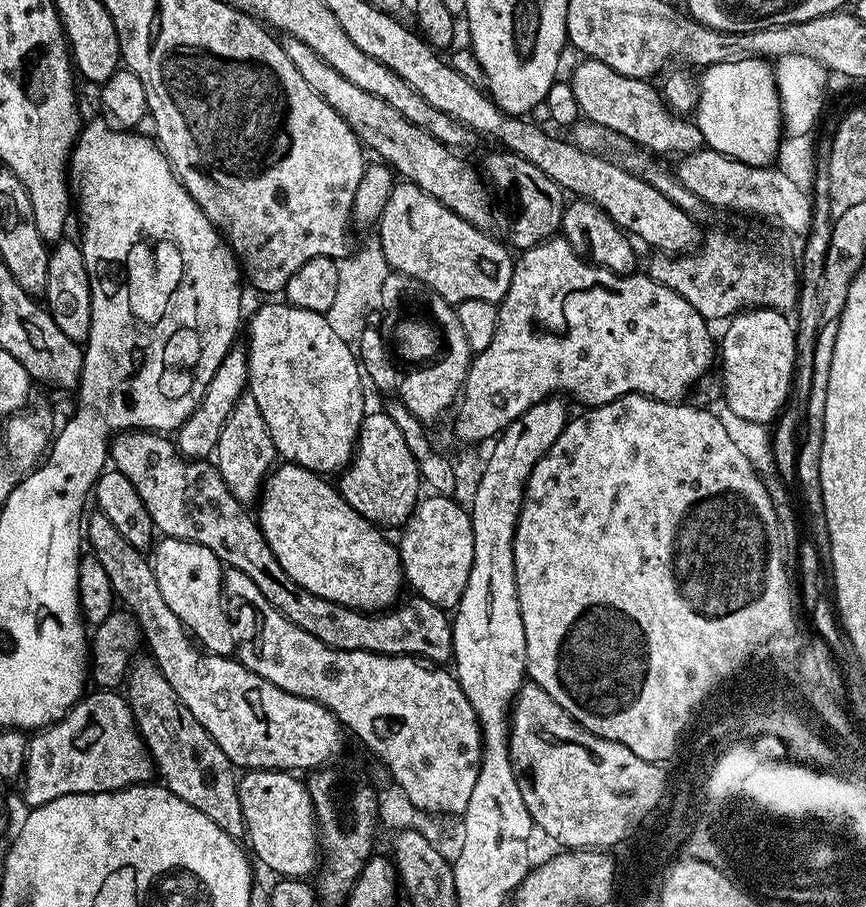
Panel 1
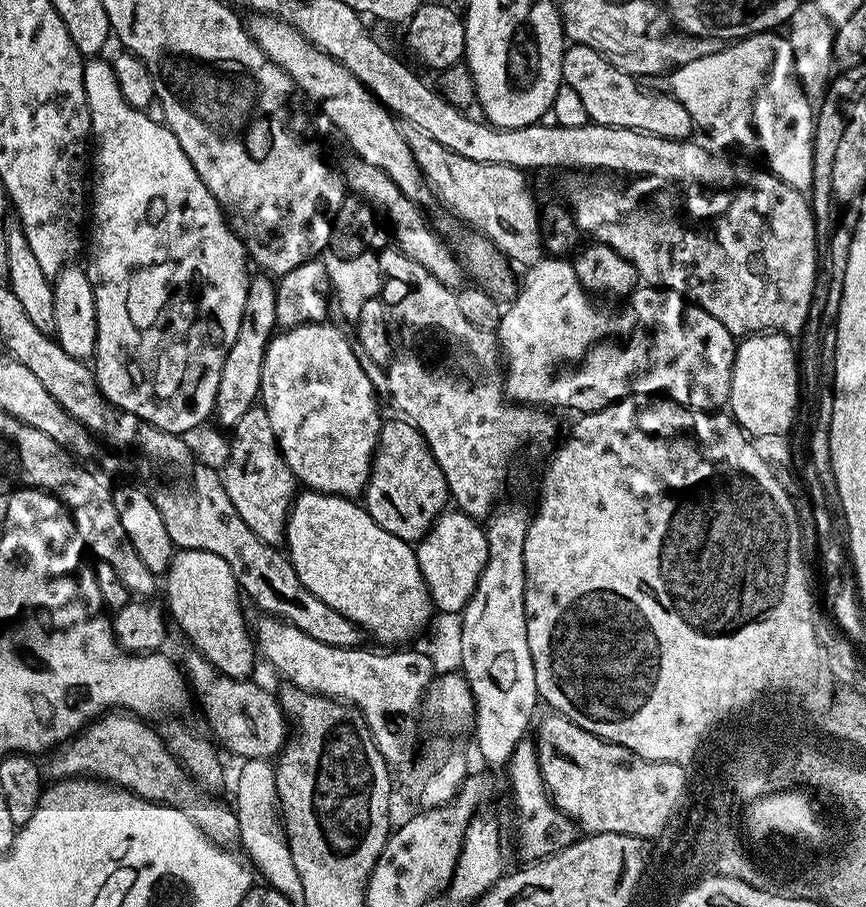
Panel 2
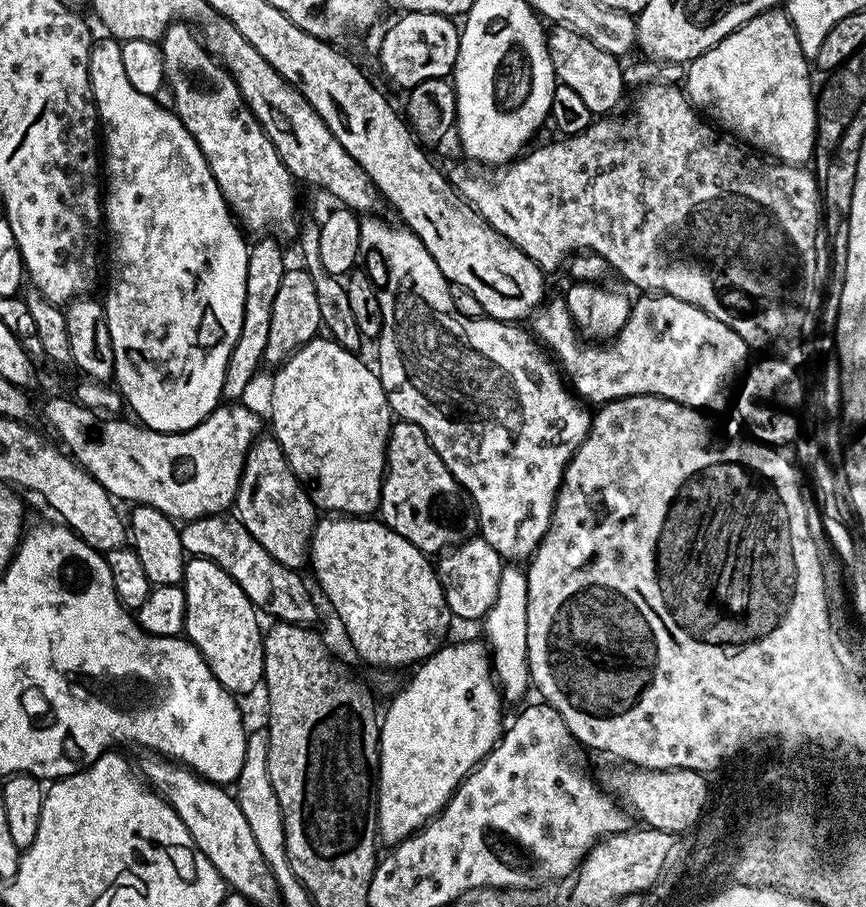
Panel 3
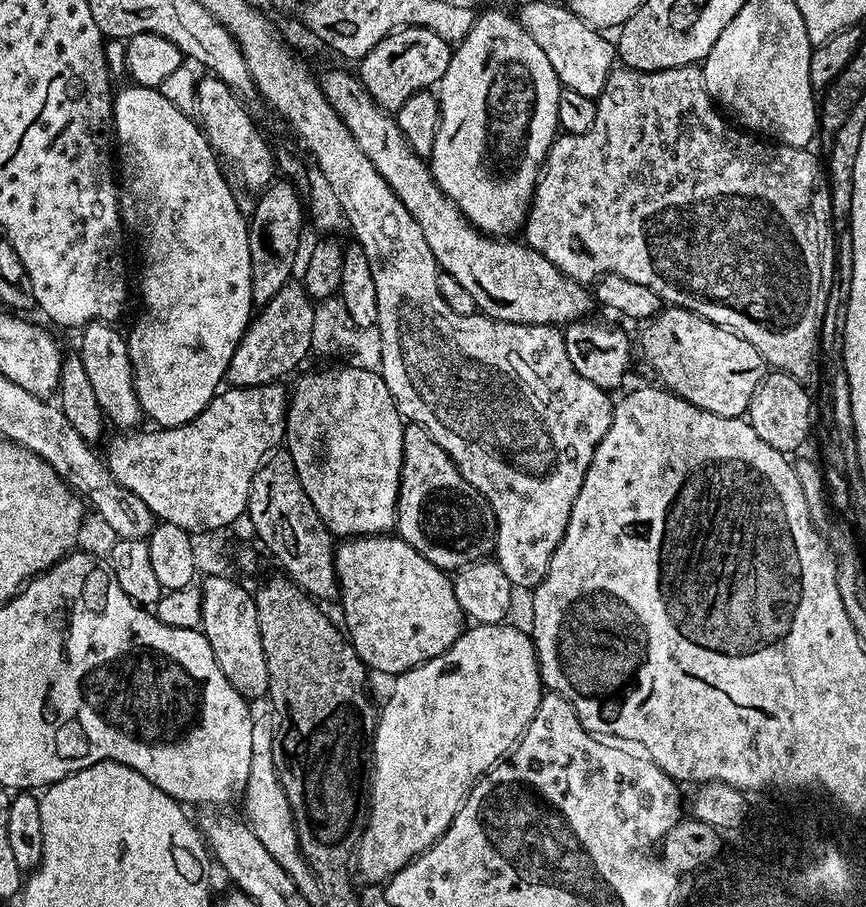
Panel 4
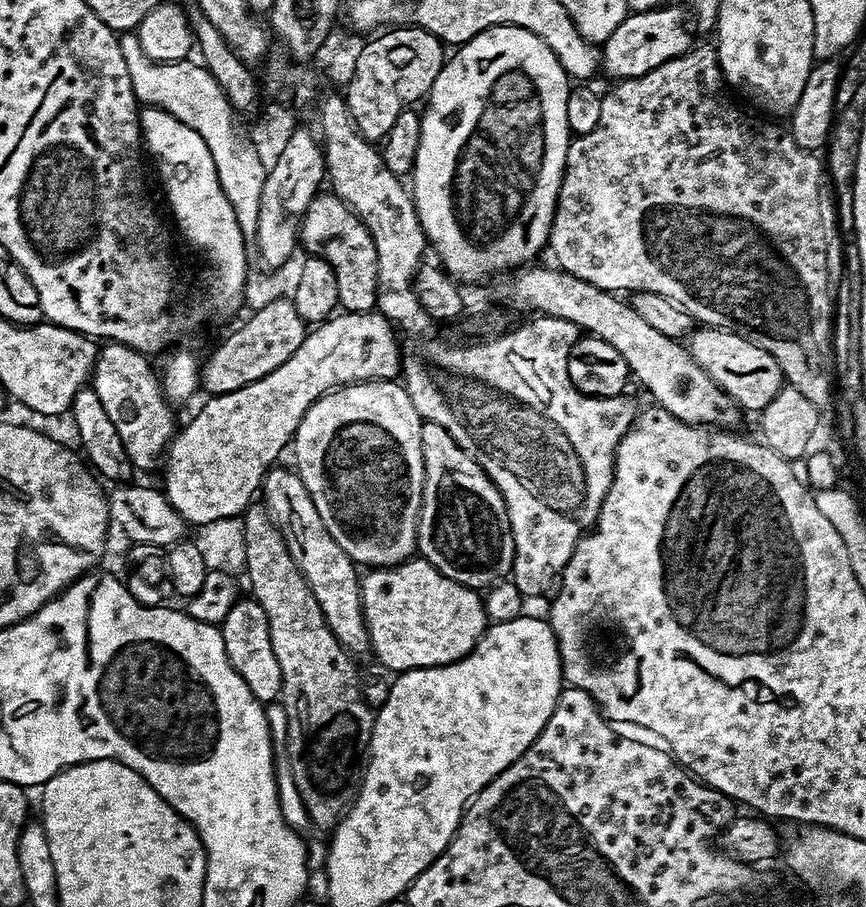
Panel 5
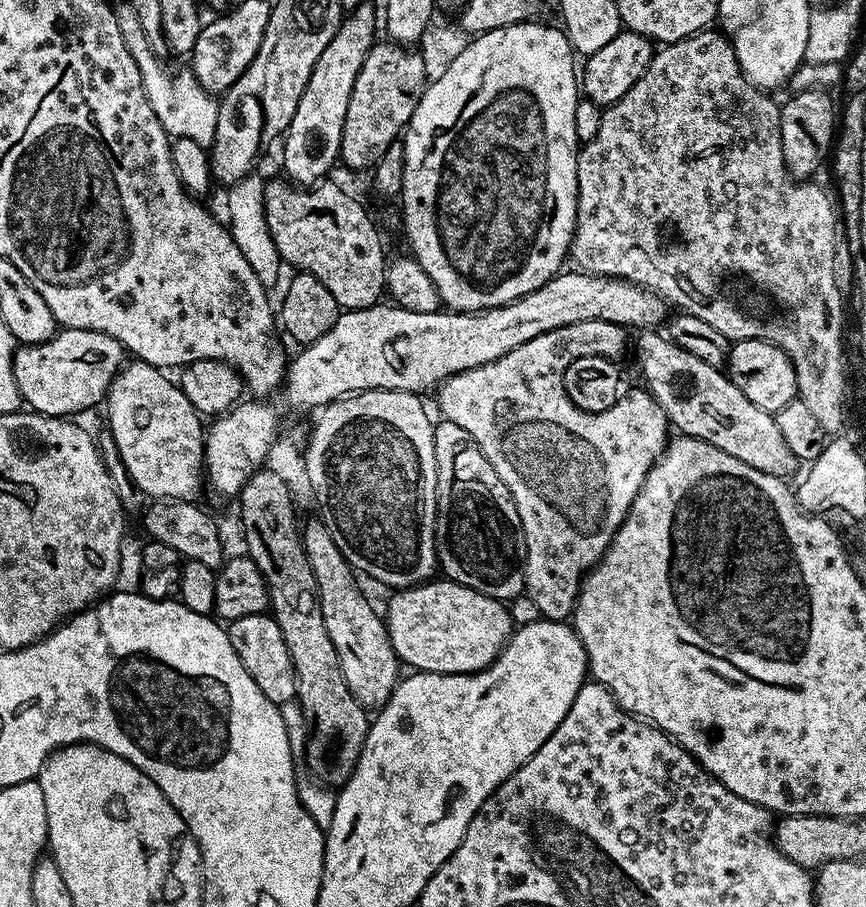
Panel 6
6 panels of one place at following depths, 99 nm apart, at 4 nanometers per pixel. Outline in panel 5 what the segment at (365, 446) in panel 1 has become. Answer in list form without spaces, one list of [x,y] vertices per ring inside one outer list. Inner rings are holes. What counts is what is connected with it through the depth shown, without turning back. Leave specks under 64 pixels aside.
[[[423,421],[420,442],[422,444],[422,458],[424,459],[424,489],[422,490],[418,522],[416,523],[416,546],[419,555],[423,559],[429,560],[439,572],[446,574],[446,578],[454,578],[454,582],[464,584],[468,588],[487,590],[492,585],[499,584],[511,573],[516,551],[514,550],[514,534],[510,530],[510,518],[506,514],[504,499],[500,491],[496,489],[496,483],[485,474],[482,466],[469,452],[462,450],[458,446],[458,442],[454,442],[454,438],[450,438],[450,434],[446,434],[446,430],[442,430],[442,426],[438,426],[438,422]]]

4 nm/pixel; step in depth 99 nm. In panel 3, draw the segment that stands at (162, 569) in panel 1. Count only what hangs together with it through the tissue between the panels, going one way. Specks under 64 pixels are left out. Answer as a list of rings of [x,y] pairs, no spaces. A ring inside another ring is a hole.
[[[192,558],[184,565],[182,587],[186,598],[183,635],[206,658],[214,678],[237,698],[259,689],[264,678],[264,632],[258,609],[246,598],[242,586],[222,566]]]

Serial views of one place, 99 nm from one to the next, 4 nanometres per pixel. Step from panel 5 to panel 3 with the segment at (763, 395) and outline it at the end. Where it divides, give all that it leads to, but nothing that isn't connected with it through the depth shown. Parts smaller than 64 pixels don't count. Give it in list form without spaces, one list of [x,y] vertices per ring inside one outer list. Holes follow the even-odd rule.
[[[663,294],[641,296],[644,297],[633,303],[626,326],[622,326],[620,333],[607,342],[596,343],[583,339],[576,331],[568,303],[563,298],[549,299],[531,317],[530,328],[536,339],[554,357],[573,393],[589,405],[603,406],[611,400],[621,400],[627,396],[661,396],[697,410],[724,408],[727,404],[729,407],[734,389],[749,363],[748,343],[737,332],[730,330],[726,322],[718,322],[718,318],[706,314],[706,310],[690,302]]]

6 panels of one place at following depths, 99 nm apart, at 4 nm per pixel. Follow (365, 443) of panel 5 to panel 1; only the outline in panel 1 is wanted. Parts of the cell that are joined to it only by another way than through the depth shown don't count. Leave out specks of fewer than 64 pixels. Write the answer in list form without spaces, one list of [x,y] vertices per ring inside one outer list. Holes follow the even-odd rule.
[[[287,302],[279,303],[262,305],[253,314],[252,321],[249,324],[247,321],[247,391],[254,402],[258,402],[262,418],[266,418],[266,430],[270,430],[270,438],[274,438],[276,455],[281,461],[297,464],[317,474],[339,473],[348,467],[352,453],[356,451],[356,439],[360,437],[360,427],[366,415],[360,361],[353,345],[334,334],[325,313],[296,308]]]

